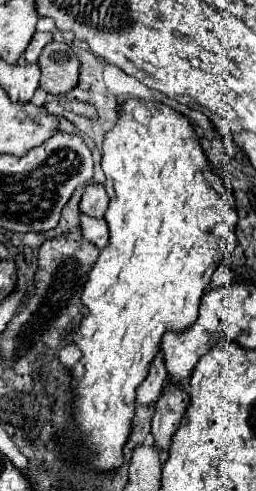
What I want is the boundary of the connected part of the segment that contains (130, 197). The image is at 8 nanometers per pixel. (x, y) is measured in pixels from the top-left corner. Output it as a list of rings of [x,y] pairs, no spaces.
[[[128,100],[122,106],[116,126],[106,134],[102,144],[102,170],[110,198],[104,214],[110,238],[82,288],[80,300],[90,316],[84,316],[78,332],[72,334],[74,344],[82,350],[82,358],[72,366],[72,386],[76,380],[72,422],[84,446],[94,454],[86,462],[88,468],[114,472],[122,466],[122,450],[132,432],[136,388],[146,378],[164,332],[184,332],[198,320],[198,304],[214,270],[238,244],[234,234],[238,214],[226,184],[210,170],[210,162],[198,144],[190,120],[166,104],[154,106],[144,100]]]

